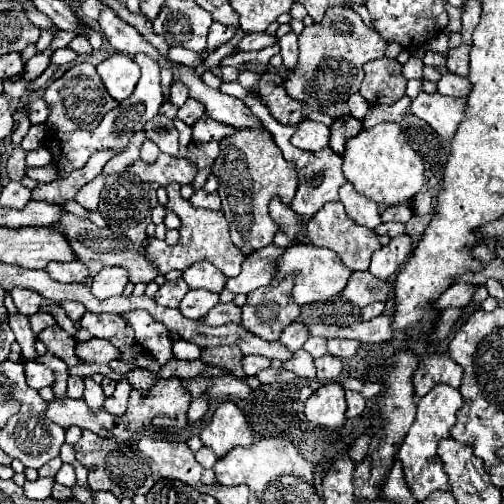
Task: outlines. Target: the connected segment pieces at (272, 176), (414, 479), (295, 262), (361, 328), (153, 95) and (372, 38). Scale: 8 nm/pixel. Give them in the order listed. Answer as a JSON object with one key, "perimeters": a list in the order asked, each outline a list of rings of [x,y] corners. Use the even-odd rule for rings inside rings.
{"perimeters":[[[[238,131],[230,139],[220,143],[222,155],[212,165],[212,173],[218,177],[218,193],[222,197],[222,213],[230,223],[232,243],[244,253],[244,257],[270,245],[278,231],[278,223],[270,217],[268,205],[274,197],[280,197],[284,205],[290,205],[298,187],[294,167],[286,163],[268,131]]],[[[446,385],[434,387],[434,391],[430,391],[426,397],[422,397],[418,403],[416,419],[414,419],[408,435],[404,437],[400,451],[398,451],[398,459],[404,469],[404,481],[416,501],[424,501],[434,491],[450,491],[450,483],[448,483],[448,477],[442,469],[442,461],[436,453],[436,447],[442,439],[448,437],[450,429],[456,423],[456,413],[460,407],[462,407],[460,391],[454,387],[450,389]]],[[[290,245],[286,249],[286,253],[282,255],[282,261],[278,263],[278,271],[274,275],[274,279],[284,279],[286,273],[296,273],[296,285],[292,291],[292,297],[298,305],[304,303],[314,303],[314,301],[326,301],[330,297],[336,297],[338,293],[342,293],[342,289],[346,287],[352,269],[348,269],[340,257],[324,247],[314,247],[314,245]]],[[[378,315],[370,321],[360,321],[358,327],[332,327],[332,325],[308,325],[310,335],[320,335],[326,339],[358,339],[362,343],[386,343],[394,337],[392,327],[390,327],[392,317],[388,315]]],[[[138,53],[134,57],[134,61],[142,67],[142,77],[134,89],[134,93],[122,101],[116,109],[108,111],[108,115],[104,117],[104,121],[94,129],[94,131],[82,131],[82,129],[76,129],[72,133],[52,133],[48,139],[46,139],[46,147],[50,147],[50,153],[52,153],[52,161],[56,161],[56,165],[60,167],[60,171],[64,175],[70,175],[70,171],[78,169],[78,167],[84,167],[86,159],[90,157],[90,153],[94,151],[106,151],[106,149],[112,149],[116,153],[122,153],[130,141],[130,137],[144,129],[144,125],[154,117],[158,115],[158,109],[164,101],[164,95],[162,95],[162,83],[160,83],[160,67],[156,63],[154,57],[148,57],[144,53]]],[[[328,7],[324,19],[304,31],[298,37],[300,57],[294,69],[284,79],[286,93],[310,107],[328,107],[334,103],[348,101],[350,95],[358,93],[364,79],[362,65],[384,55],[388,43],[370,27],[364,25],[360,15],[350,7]]]]}

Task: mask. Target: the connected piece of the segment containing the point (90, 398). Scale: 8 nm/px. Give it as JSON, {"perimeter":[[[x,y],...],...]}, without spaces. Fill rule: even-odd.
{"perimeter":[[[84,377],[84,383],[86,383],[86,389],[84,389],[84,399],[86,403],[98,411],[98,407],[102,407],[104,403],[104,393],[102,393],[102,387],[96,385],[90,377]]]}

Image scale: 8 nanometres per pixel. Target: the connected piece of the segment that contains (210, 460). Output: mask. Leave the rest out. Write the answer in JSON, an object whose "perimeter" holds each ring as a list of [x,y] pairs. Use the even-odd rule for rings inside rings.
{"perimeter":[[[202,447],[202,449],[196,453],[196,461],[198,461],[202,467],[206,467],[206,469],[212,469],[212,467],[214,467],[214,463],[216,463],[218,459],[216,459],[214,451],[210,451],[208,447]]]}

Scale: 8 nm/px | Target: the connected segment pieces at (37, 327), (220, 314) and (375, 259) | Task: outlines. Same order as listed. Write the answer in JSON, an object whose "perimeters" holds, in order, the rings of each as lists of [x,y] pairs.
{"perimeters":[[[[38,313],[38,315],[32,315],[28,319],[30,319],[30,327],[32,327],[34,335],[38,335],[40,331],[44,331],[46,327],[52,327],[56,323],[56,319],[52,315],[48,315],[48,313]]],[[[218,303],[216,307],[212,307],[210,313],[206,313],[201,319],[209,326],[222,326],[226,323],[240,323],[240,307],[236,307],[234,303]]],[[[398,235],[394,237],[386,247],[378,249],[372,255],[372,263],[370,263],[370,273],[378,279],[388,279],[394,271],[400,269],[400,265],[404,261],[408,261],[410,253],[412,253],[412,237],[410,235]]]]}

